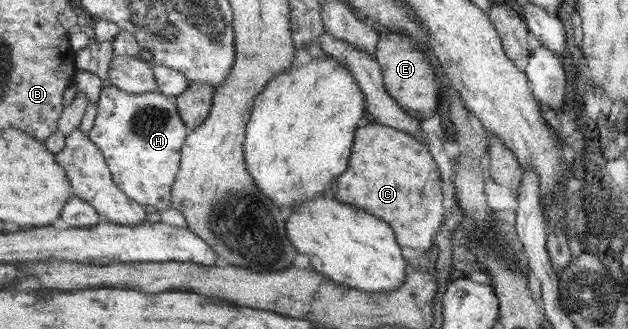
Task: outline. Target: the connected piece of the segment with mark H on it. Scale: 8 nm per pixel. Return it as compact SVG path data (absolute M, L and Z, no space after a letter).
M115 85L104 87L98 105L98 114L94 129L89 132L90 138L101 148L112 171L115 183L137 203L153 206L158 211L171 209L172 192L178 173L182 169L182 149L186 137L193 132L183 121L178 112L178 104L173 103L163 92L142 93L135 95L127 93Z

